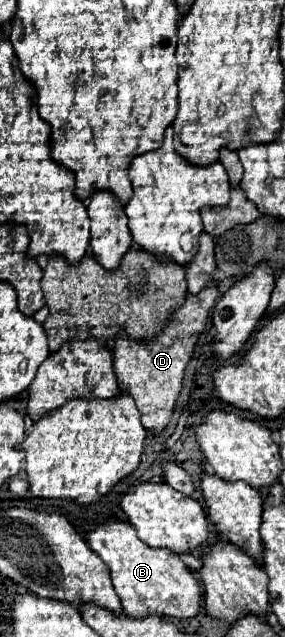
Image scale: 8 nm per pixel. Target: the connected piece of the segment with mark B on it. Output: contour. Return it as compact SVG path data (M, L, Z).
M107 521L103 527L87 535L87 543L109 567L115 591L127 617L143 619L149 615L159 615L191 619L199 613L201 587L193 573L177 555L165 549L151 549L149 545L145 545L137 537L133 525L123 521Z

